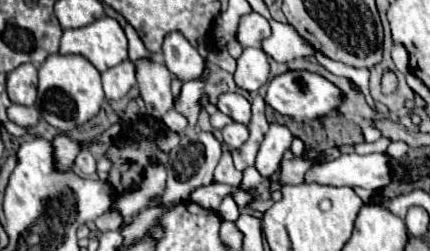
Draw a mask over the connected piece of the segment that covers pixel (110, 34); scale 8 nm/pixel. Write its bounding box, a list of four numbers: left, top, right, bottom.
[60,17,128,71]

